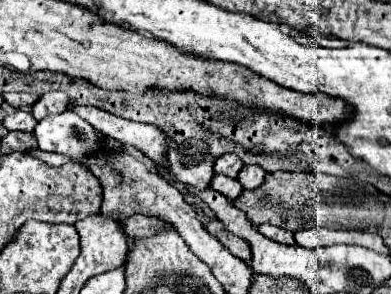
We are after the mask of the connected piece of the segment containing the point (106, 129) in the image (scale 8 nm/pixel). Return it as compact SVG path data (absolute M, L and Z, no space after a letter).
M75 106L73 112L77 116L81 116L83 120L87 120L93 128L97 128L107 138L113 138L113 140L121 142L123 146L135 146L151 160L163 162L167 166L167 160L163 158L167 144L165 144L163 132L157 126L117 118L95 106Z

